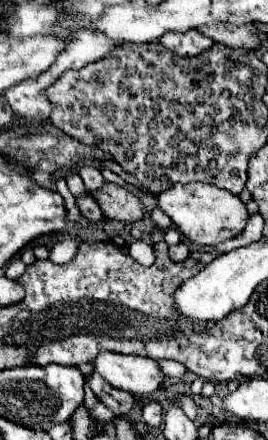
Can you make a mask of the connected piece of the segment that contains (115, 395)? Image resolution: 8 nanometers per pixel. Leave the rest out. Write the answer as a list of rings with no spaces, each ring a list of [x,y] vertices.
[[[92,374],[90,378],[90,388],[92,392],[116,414],[116,416],[124,416],[130,412],[132,404],[134,404],[134,396],[130,392],[124,390],[116,390],[114,386],[110,386],[106,380],[102,380],[98,374]]]

